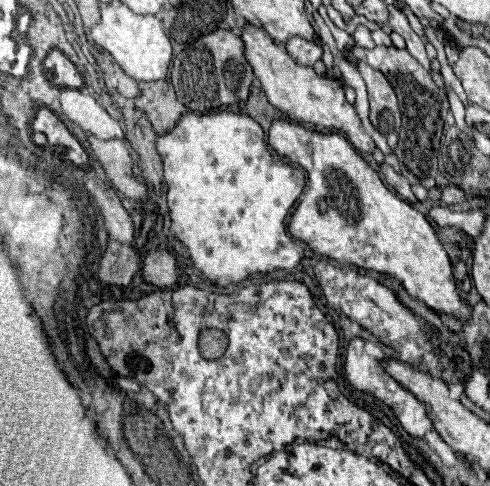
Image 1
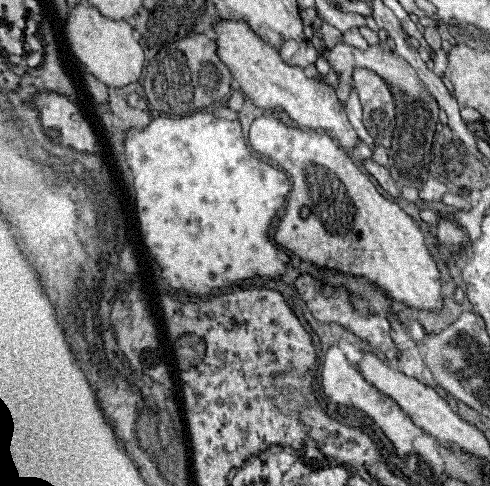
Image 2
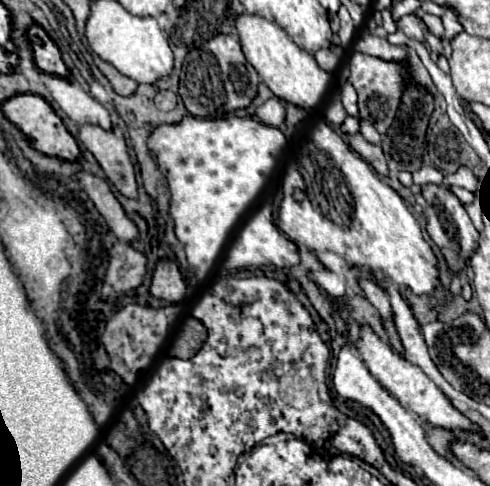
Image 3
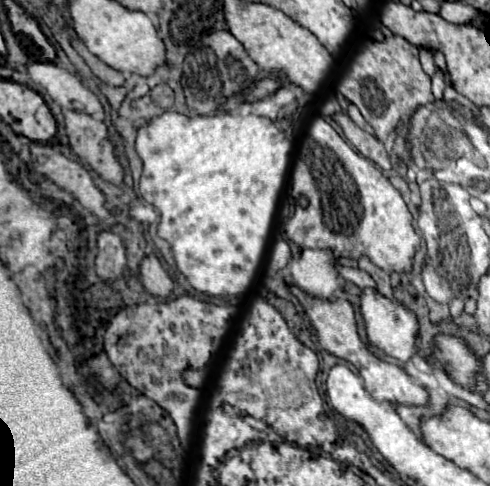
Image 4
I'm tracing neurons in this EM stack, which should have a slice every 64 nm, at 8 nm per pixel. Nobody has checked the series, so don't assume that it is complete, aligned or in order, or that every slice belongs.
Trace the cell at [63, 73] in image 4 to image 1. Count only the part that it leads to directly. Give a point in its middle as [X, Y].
[79, 106]

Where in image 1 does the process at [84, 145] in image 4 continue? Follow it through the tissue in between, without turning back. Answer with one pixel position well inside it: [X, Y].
[117, 163]

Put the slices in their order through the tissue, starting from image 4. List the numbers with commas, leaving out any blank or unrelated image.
4, 3, 2, 1

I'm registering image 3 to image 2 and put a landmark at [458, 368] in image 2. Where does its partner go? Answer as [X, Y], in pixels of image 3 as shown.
[461, 360]

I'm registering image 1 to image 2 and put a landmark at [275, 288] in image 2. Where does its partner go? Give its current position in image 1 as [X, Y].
[295, 283]

